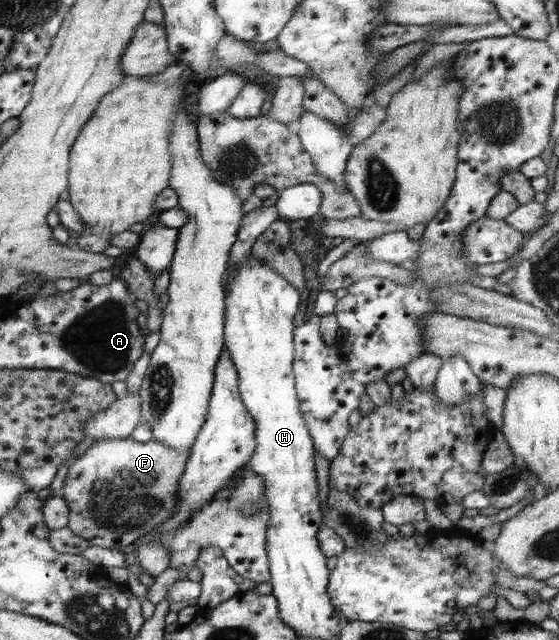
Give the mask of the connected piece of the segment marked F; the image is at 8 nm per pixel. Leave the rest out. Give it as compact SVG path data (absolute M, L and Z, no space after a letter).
M131 437L125 439L101 439L93 441L91 446L83 447L83 453L69 463L65 485L59 489L59 495L69 507L67 527L79 537L87 539L91 546L107 549L130 548L130 545L145 532L153 530L157 524L175 510L177 488L187 466L190 450L177 451L165 443L137 441Z

